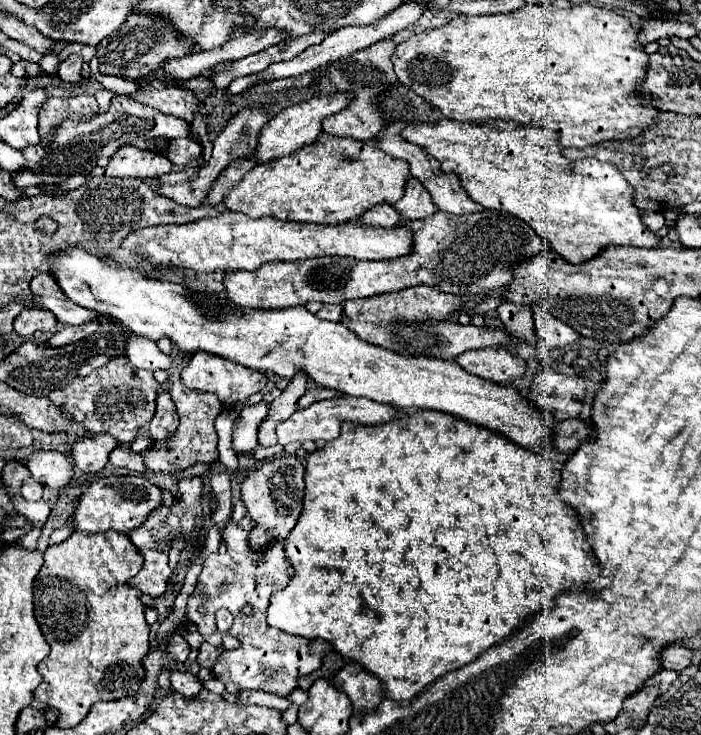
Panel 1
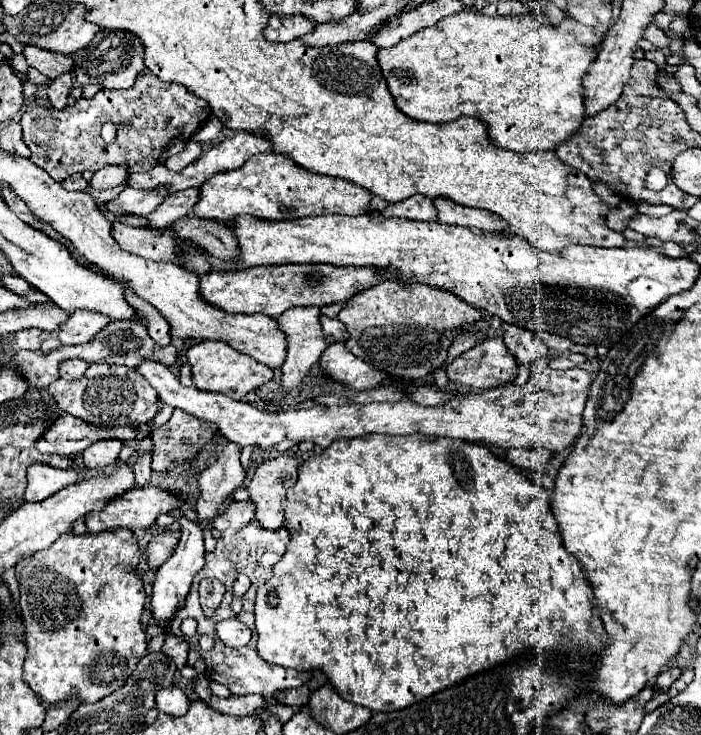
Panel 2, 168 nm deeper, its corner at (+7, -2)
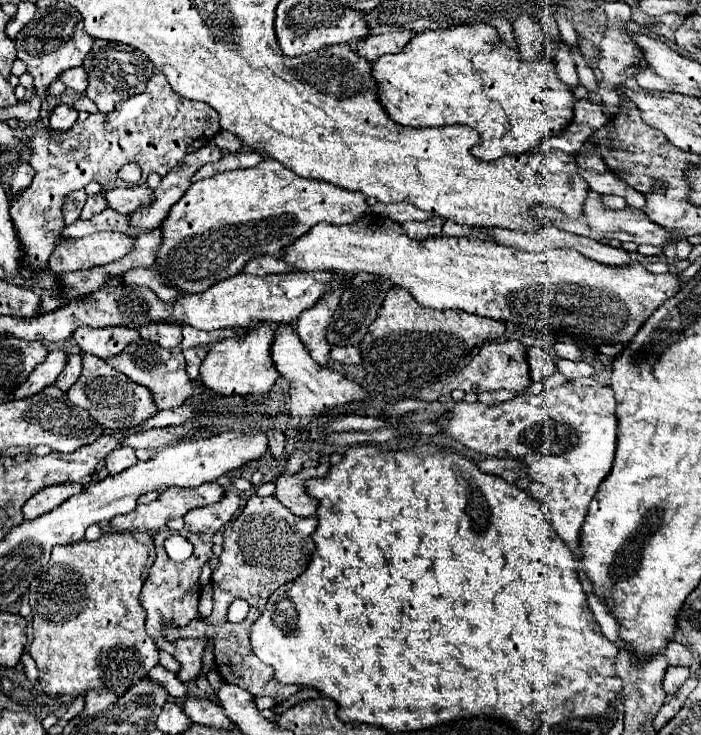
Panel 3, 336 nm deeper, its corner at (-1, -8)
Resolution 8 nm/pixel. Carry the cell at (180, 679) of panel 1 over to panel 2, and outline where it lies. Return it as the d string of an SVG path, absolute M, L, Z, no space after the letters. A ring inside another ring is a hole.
M168 686L168 688L158 690L156 708L158 708L158 712L168 714L168 716L184 716L190 708L190 700L186 698L186 694L180 688Z

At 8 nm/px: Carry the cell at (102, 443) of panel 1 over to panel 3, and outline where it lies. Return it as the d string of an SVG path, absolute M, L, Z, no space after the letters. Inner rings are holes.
M116 448L114 452L110 452L106 456L106 468L108 468L108 474L118 474L126 468L130 468L132 464L136 464L136 454L134 454L134 448Z

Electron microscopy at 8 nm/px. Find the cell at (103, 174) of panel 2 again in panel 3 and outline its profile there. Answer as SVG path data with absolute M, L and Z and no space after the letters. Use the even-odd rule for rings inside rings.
M102 192L92 194L92 196L88 196L88 200L86 200L84 208L82 208L80 218L82 218L82 220L92 218L94 214L98 214L98 212L102 212L102 210L106 210L106 200L102 200Z

